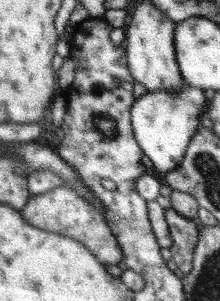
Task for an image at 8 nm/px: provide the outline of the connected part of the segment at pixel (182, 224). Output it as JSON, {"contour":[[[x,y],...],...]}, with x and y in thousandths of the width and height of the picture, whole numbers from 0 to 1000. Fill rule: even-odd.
{"contour":[[[791,691],[750,698],[750,731],[786,801],[768,821],[777,864],[818,900],[850,910],[882,894],[886,821],[900,814],[905,764],[918,751],[891,728],[859,724]]]}

